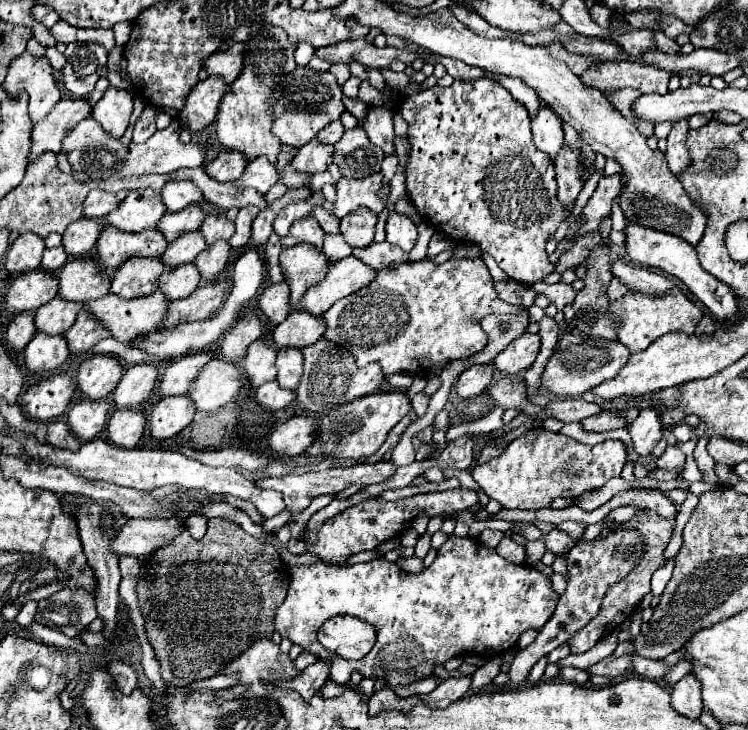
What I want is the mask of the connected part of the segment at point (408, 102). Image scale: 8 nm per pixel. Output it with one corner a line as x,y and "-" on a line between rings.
478,78
472,82
454,80
448,88
434,86
430,90
414,92
396,102
396,112
410,124
406,192
418,214
450,240
480,246
498,262
508,278
516,282
534,284
556,272
556,264
552,264
546,254
546,240
554,236
558,224
572,214
572,206
560,206
560,200
556,198
554,162
548,154
536,150
528,110
500,84

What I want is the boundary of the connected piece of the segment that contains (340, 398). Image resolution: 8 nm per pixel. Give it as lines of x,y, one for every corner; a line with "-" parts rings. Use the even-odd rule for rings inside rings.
324,338
308,348
302,348
302,354
304,354
304,374
296,388
296,394
300,404
306,410
316,412
318,416
326,414
334,406
348,404
360,396
376,392
384,380
384,372
380,370
380,364
368,364
364,368
358,368
356,358
352,358
348,350
344,350
344,346
338,346

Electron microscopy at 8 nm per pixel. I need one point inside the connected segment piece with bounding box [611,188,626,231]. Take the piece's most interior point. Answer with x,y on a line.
618,220

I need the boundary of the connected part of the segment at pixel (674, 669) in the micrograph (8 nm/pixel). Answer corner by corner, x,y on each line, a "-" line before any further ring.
678,662
678,664
674,664
674,666
670,666
670,670
664,674
664,682
668,684
668,686
674,686
684,674
688,674
690,672
690,668
692,668
692,664
690,662

